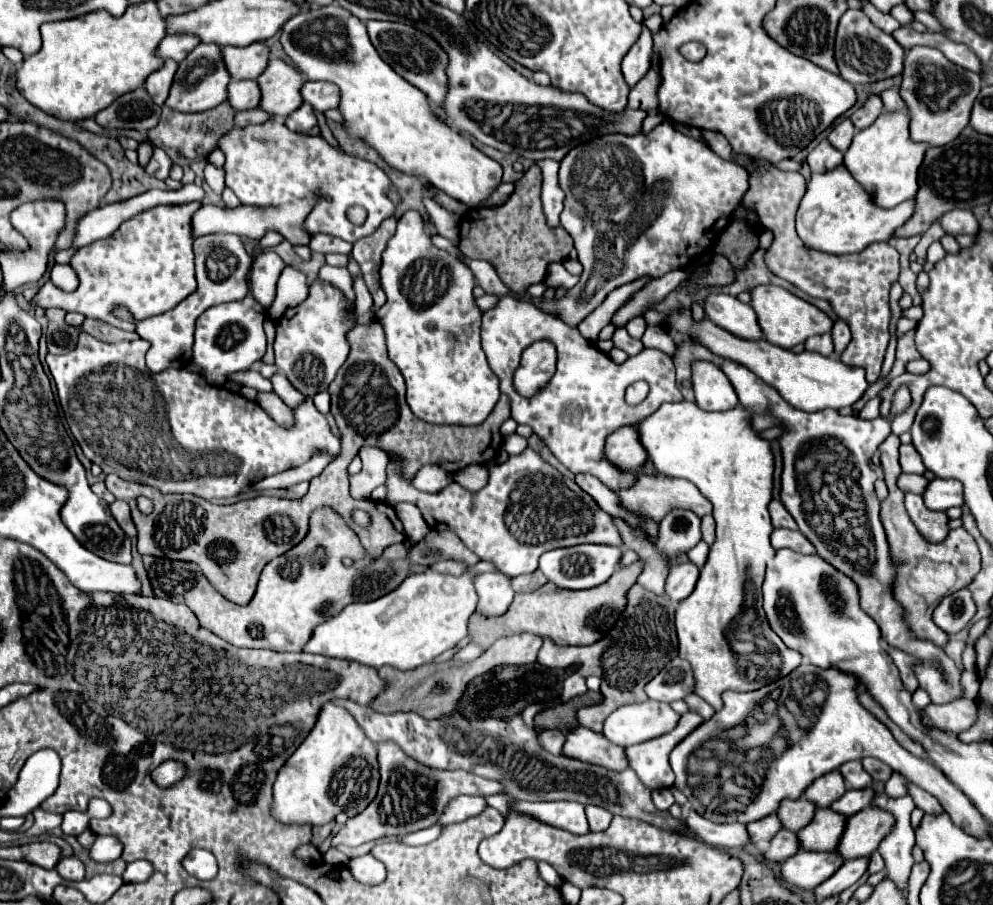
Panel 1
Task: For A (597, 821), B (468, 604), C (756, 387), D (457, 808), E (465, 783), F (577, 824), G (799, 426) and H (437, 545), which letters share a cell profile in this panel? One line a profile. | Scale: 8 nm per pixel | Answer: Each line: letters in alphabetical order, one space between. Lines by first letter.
A
B
C G
D
E
F
H

